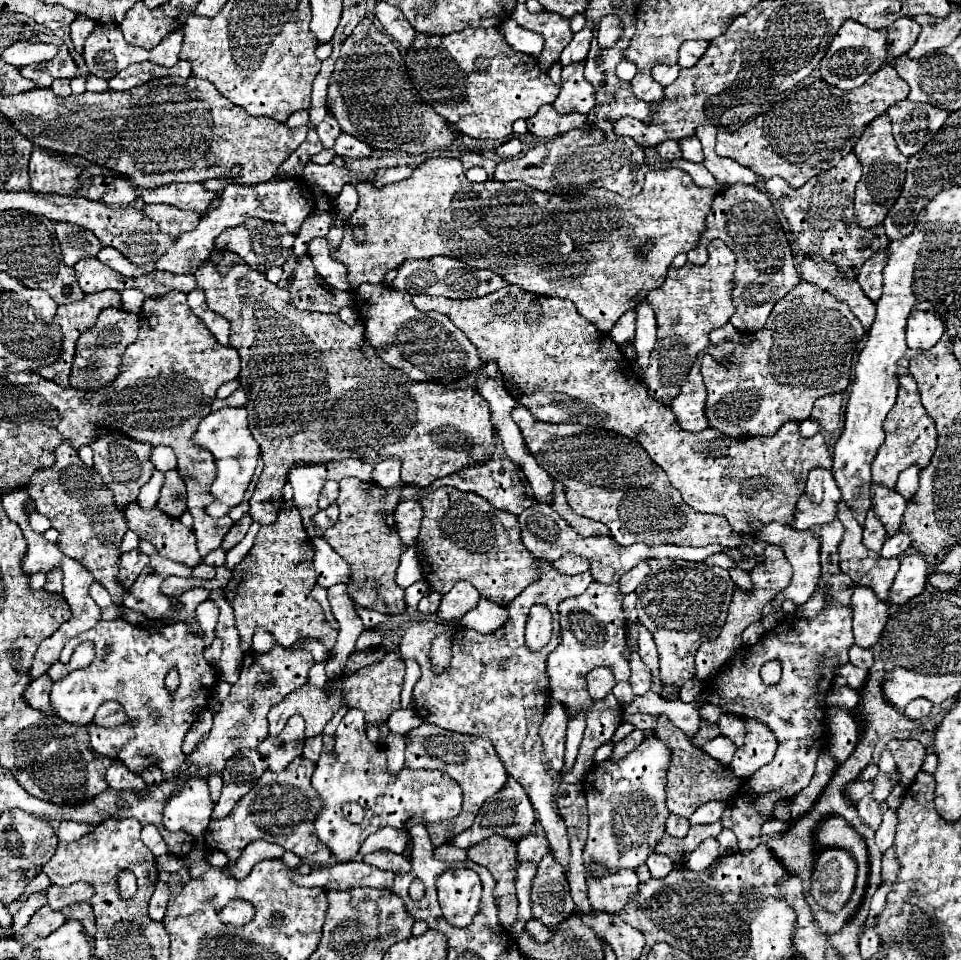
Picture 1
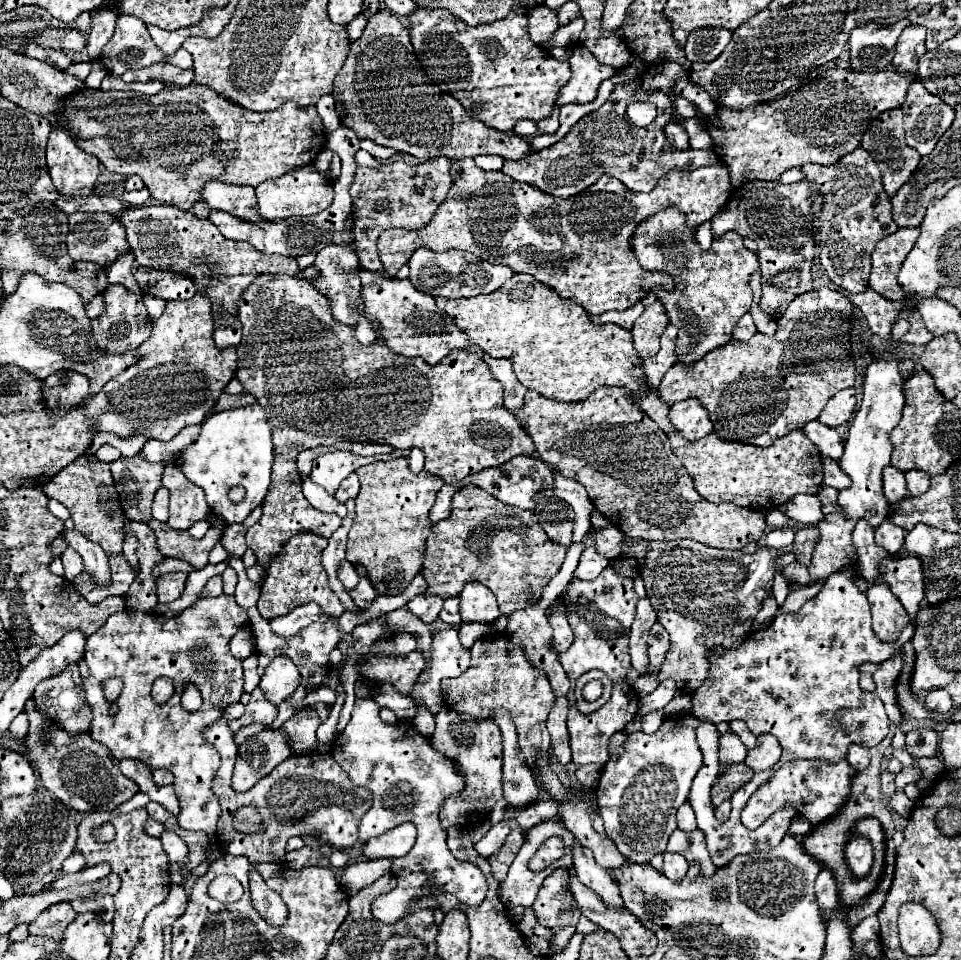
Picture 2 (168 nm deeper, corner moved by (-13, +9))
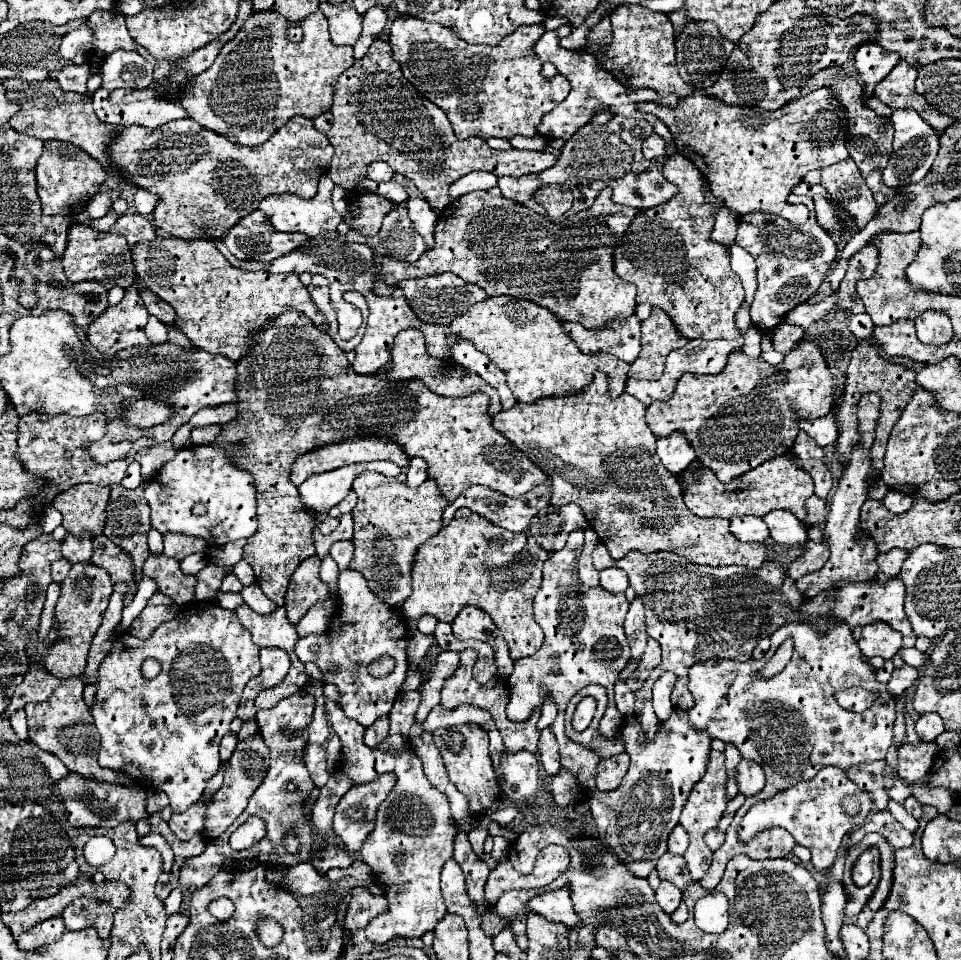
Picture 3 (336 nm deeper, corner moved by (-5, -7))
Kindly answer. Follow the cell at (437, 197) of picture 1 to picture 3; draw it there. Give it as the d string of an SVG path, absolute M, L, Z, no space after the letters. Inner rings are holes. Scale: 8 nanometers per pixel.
M494 186L490 190L470 192L460 196L456 202L450 202L438 216L434 232L434 248L424 252L416 262L398 262L390 256L382 256L380 278L388 286L396 286L402 278L422 278L430 274L452 272L466 282L472 282L484 288L490 296L514 294L516 298L526 298L538 306L550 308L562 322L580 322L584 328L604 328L610 322L622 322L634 314L636 308L636 286L624 282L614 274L612 254L618 242L622 240L626 228L640 212L636 208L614 204L610 190L602 190L592 208L578 212L562 222L554 222L546 216L536 214L534 210L520 206L518 202L506 200L500 196L500 190Z

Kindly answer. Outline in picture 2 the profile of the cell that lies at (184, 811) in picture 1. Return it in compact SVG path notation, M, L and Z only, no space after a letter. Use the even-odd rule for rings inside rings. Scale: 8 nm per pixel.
M220 594L216 598L196 600L190 608L186 608L182 614L178 614L174 618L166 618L156 612L134 612L134 610L116 612L108 618L108 622L96 634L88 636L88 640L86 640L84 660L90 666L90 678L84 680L84 690L86 690L86 698L88 698L88 704L92 706L92 714L94 714L90 736L94 740L98 740L100 744L104 744L112 752L112 756L116 756L118 760L136 758L150 768L170 770L174 774L173 788L176 790L178 800L182 802L180 804L182 812L178 816L178 824L186 830L202 830L210 838L216 836L216 822L220 816L218 798L210 790L212 778L220 766L220 756L218 756L216 748L204 740L202 732L208 726L216 724L230 704L240 702L240 696L244 692L244 688L242 688L242 684L244 684L242 682L242 660L238 660L230 654L228 644L230 644L230 638L238 630L246 628L248 624L250 624L250 620L246 616L246 610L236 604L234 596ZM112 676L124 680L124 690L116 702L118 714L114 718L108 714L110 702L102 694L102 682ZM158 676L168 676L174 682L174 690L176 690L172 696L174 700L170 700L166 704L156 704L150 696L152 684ZM186 684L194 684L200 690L202 710L188 712L178 702Z

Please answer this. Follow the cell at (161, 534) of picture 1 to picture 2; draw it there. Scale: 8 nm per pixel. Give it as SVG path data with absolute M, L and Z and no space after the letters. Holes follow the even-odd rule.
M150 520L148 526L156 534L156 546L158 552L162 552L162 556L184 560L192 564L196 570L202 570L208 564L210 548L214 548L214 544L222 538L222 532L214 526L206 532L202 540L194 540L188 532L174 530L158 520Z

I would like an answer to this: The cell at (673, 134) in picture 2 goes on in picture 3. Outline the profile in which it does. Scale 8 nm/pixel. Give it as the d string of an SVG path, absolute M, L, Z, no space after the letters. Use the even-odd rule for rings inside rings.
M658 134L648 136L648 138L644 140L644 156L646 156L648 160L666 156L666 142L664 142Z

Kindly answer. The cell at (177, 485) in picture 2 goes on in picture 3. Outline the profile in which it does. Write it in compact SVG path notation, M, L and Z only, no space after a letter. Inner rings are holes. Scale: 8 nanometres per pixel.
M176 532L164 534L164 554L172 556L176 560L182 560L184 556L188 556L192 552L204 552L204 548L206 548L206 540L202 540L202 538L176 534Z

